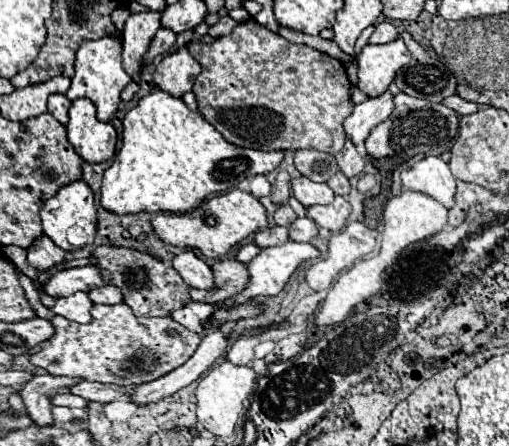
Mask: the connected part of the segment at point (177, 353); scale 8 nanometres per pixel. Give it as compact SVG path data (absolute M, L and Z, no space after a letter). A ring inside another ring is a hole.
M93 305L93 321L79 325L61 315L51 319L55 335L31 355L31 363L51 375L83 377L87 381L141 385L181 367L199 347L201 335L185 329L171 317L135 317L125 305Z

